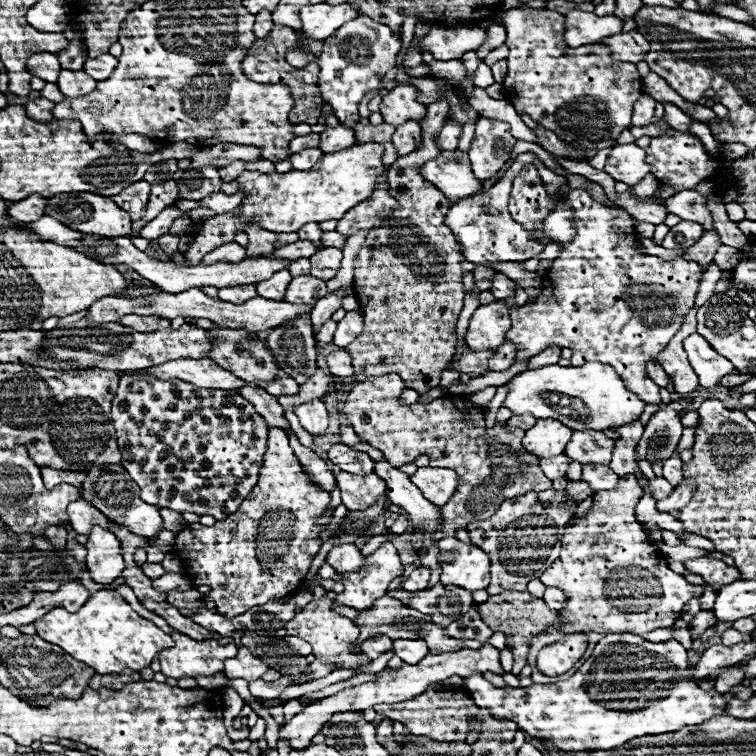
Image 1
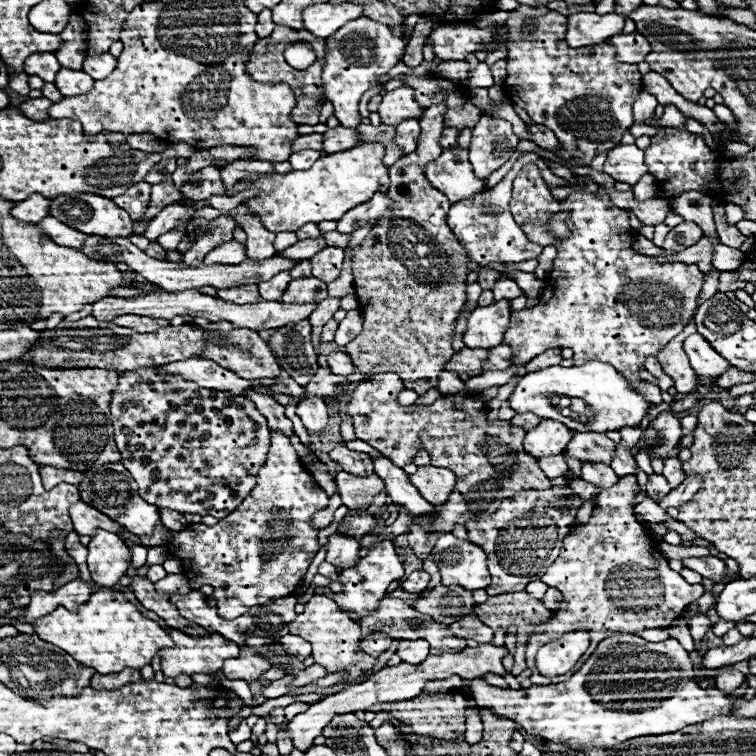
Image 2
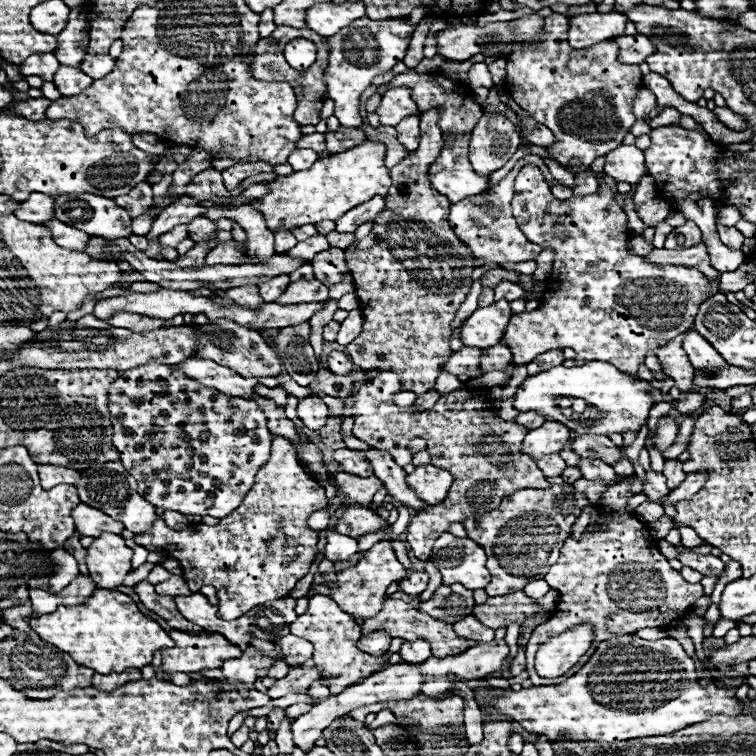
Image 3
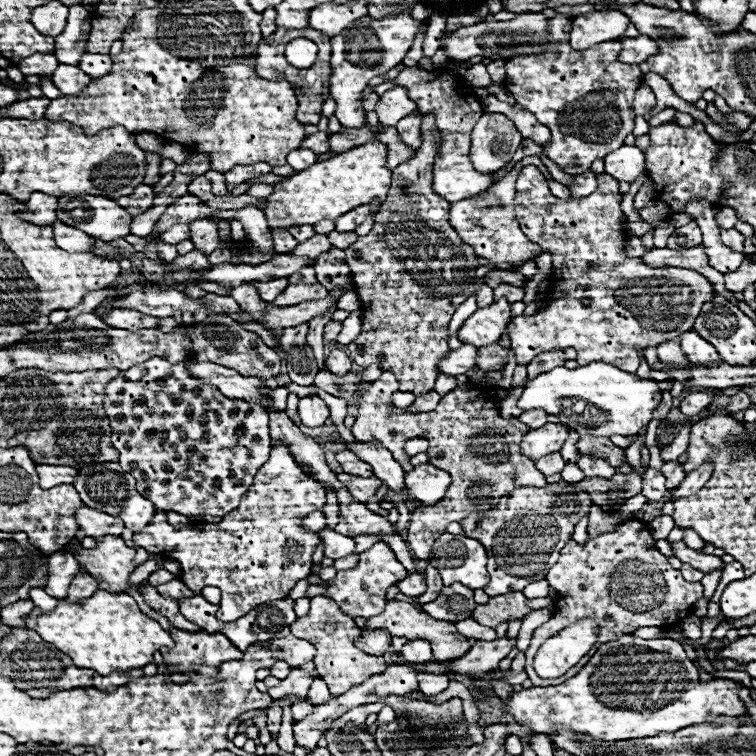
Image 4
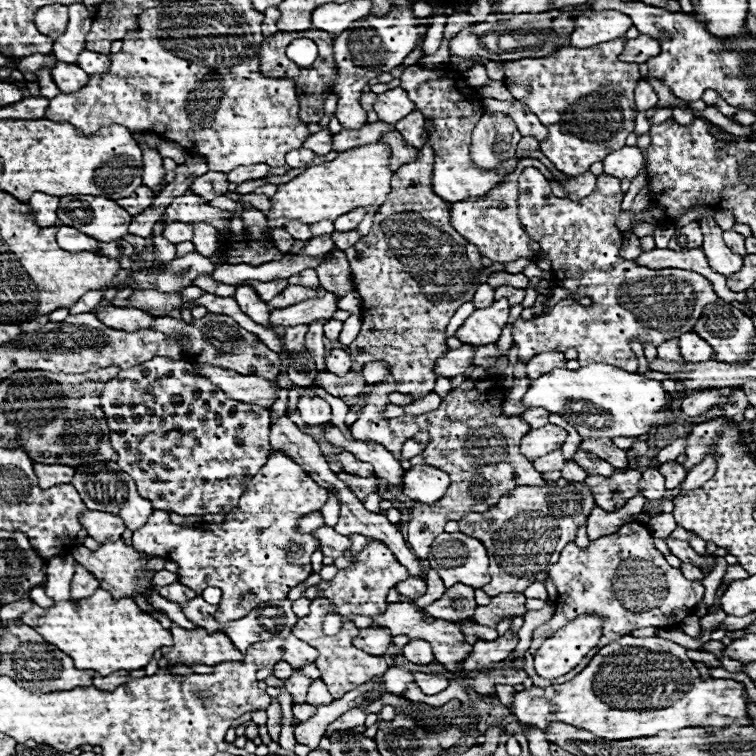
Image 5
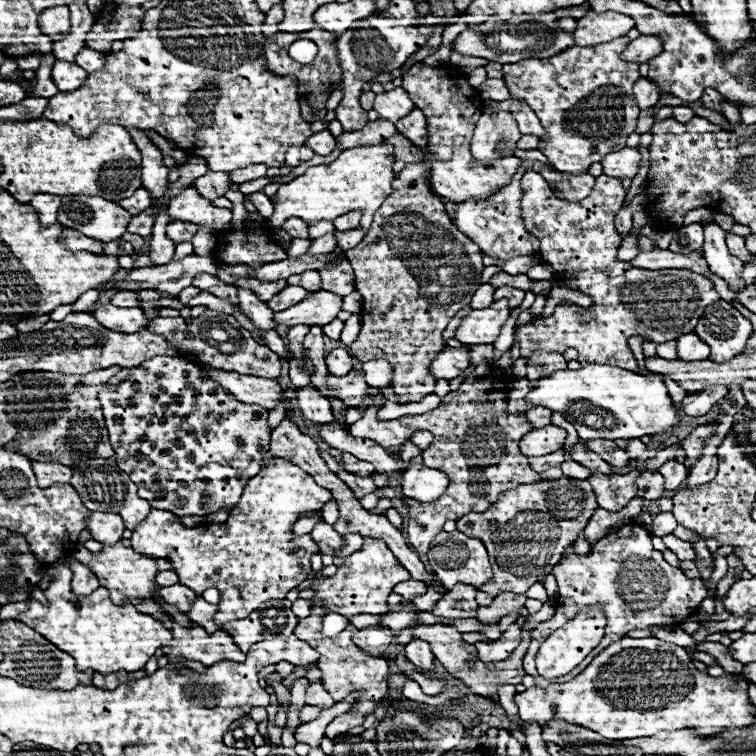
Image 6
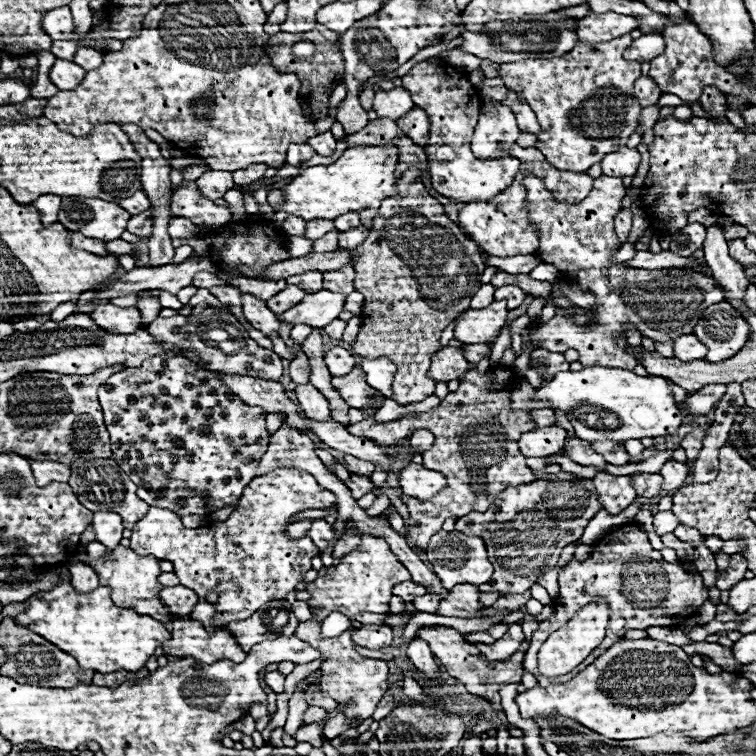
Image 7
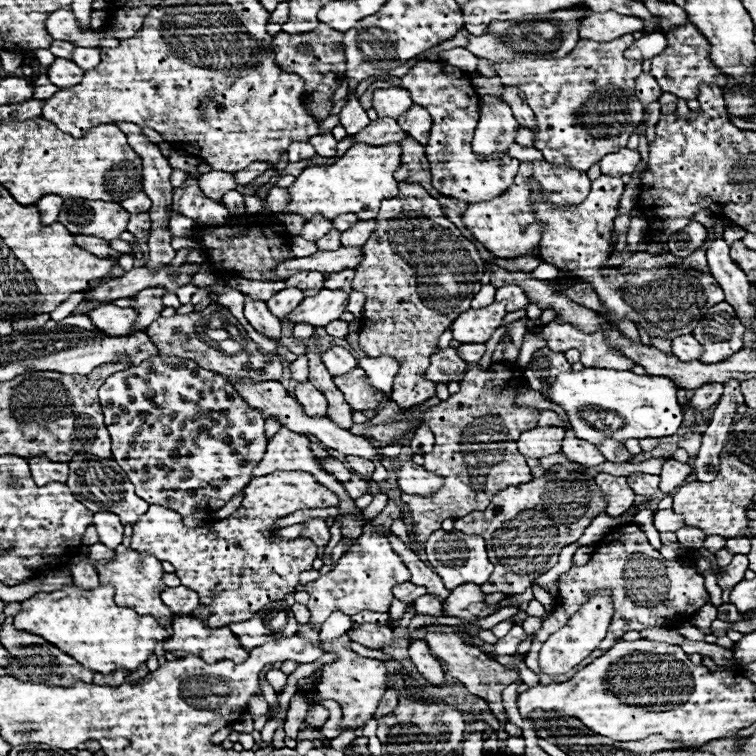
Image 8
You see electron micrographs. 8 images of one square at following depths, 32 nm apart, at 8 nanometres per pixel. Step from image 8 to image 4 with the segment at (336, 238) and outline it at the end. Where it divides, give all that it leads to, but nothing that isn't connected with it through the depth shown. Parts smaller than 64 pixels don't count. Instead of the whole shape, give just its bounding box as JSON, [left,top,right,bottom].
[290,234,332,258]

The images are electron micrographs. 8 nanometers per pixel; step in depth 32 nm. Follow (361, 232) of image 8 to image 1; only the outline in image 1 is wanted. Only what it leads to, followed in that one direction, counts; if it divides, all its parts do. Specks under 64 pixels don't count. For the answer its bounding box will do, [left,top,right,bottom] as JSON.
[320,230,346,248]

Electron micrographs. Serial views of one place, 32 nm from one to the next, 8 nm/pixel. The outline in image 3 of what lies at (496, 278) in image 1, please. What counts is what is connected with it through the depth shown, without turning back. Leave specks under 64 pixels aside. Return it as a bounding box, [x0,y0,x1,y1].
[494,280,524,302]

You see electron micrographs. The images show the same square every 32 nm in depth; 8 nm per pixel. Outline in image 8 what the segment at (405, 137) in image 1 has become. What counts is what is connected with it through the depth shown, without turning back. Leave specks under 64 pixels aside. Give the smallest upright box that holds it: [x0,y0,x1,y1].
[396,104,432,146]

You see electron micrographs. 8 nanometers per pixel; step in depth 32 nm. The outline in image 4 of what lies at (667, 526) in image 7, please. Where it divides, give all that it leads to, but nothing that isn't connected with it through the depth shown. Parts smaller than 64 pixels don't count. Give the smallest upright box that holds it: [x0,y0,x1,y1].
[648,514,676,540]

